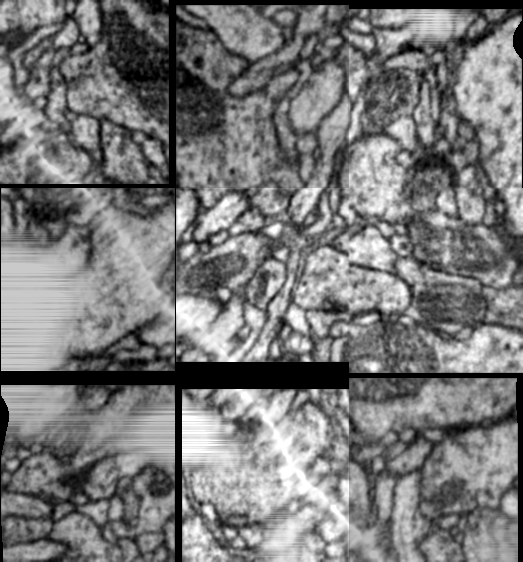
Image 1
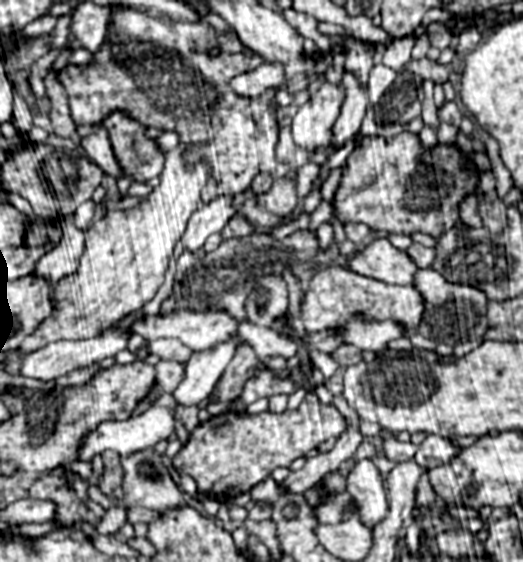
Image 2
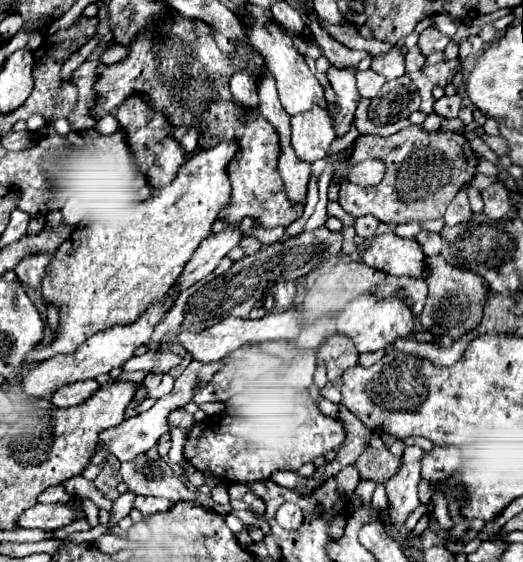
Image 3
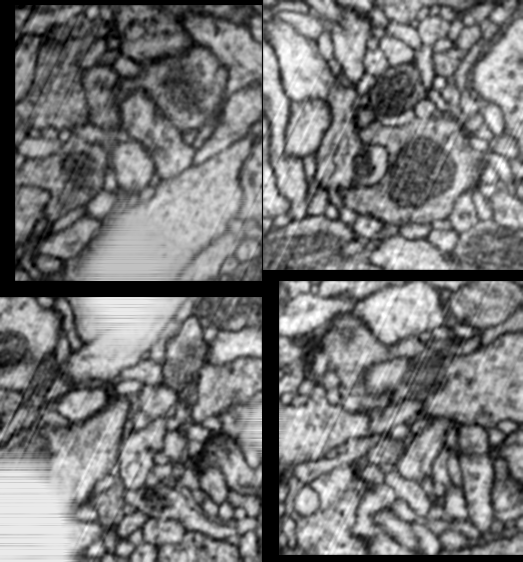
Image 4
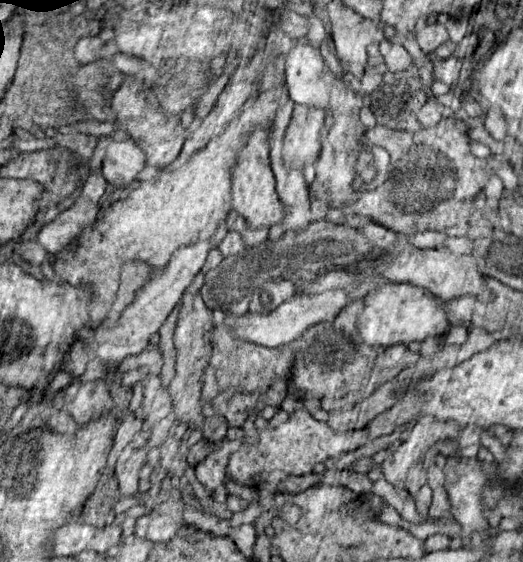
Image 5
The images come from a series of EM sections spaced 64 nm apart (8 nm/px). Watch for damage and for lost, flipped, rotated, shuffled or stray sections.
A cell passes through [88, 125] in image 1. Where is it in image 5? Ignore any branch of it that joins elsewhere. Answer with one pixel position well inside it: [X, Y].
[123, 163]

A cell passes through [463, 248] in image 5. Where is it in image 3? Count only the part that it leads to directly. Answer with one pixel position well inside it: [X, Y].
[431, 244]

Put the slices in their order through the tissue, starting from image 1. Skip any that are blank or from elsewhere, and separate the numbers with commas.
1, 2, 3, 4, 5

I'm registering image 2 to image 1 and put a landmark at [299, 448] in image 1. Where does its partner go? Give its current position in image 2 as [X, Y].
[300, 434]

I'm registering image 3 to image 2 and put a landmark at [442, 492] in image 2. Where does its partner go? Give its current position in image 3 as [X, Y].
[434, 509]

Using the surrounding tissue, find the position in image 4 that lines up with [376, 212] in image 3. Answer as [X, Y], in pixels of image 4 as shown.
[373, 210]

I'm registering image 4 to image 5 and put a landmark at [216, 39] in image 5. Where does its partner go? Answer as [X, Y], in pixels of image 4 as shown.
[218, 52]

